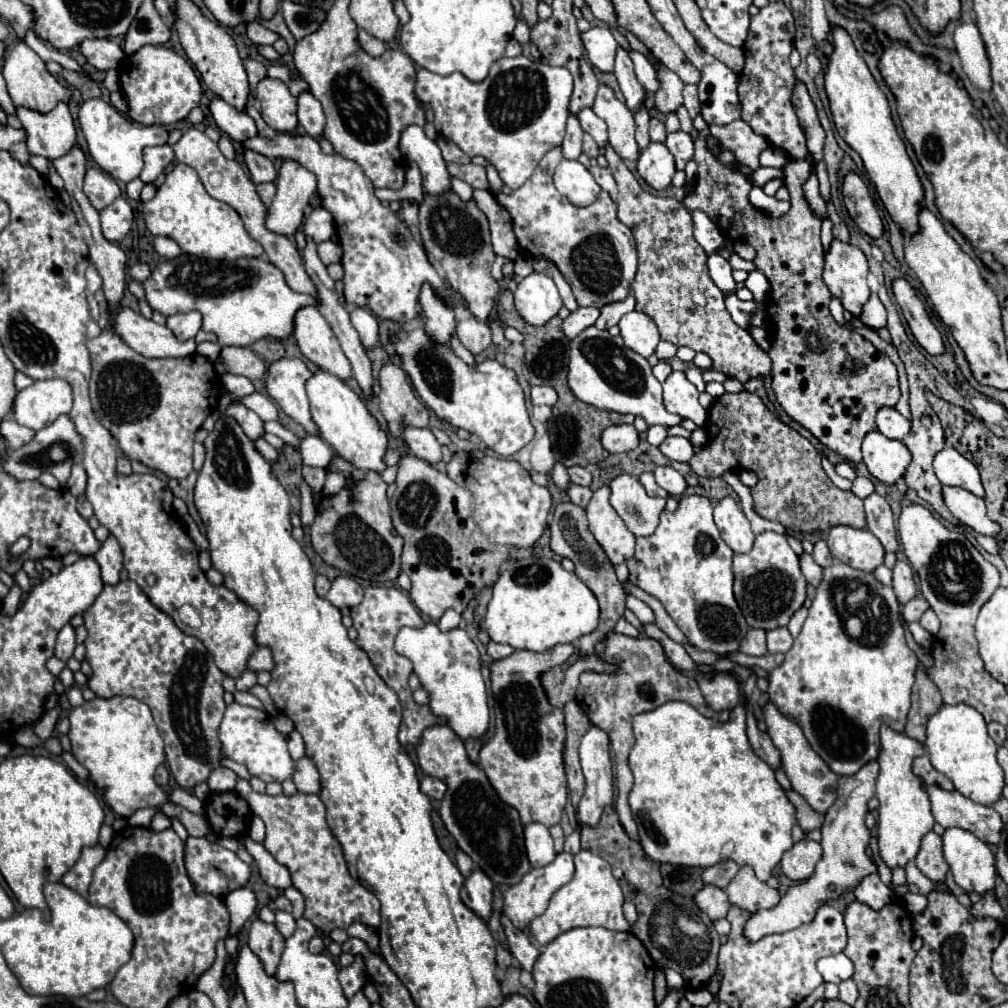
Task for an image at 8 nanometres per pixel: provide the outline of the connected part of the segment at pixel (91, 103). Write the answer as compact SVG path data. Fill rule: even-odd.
M93 98L83 102L79 110L79 124L87 138L89 152L93 160L115 180L129 182L139 176L143 168L143 148L145 146L159 146L167 142L167 130L163 126L141 126L133 124L125 116L121 116L111 104L103 102L101 98Z

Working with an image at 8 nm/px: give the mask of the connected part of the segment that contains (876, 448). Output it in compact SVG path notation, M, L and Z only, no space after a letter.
M873 430L863 440L863 462L871 476L883 484L895 484L911 462L911 452L901 440L885 438L879 430Z

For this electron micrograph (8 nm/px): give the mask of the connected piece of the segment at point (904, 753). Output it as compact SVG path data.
M881 726L881 750L879 750L879 776L877 776L877 798L881 802L881 806L878 808L877 819L877 838L879 846L879 854L883 858L883 862L889 866L889 868L895 868L895 866L905 866L909 860L913 860L917 856L917 850L919 850L919 844L921 844L921 838L933 830L933 814L931 814L931 802L929 802L929 794L925 794L925 782L923 778L915 776L913 774L913 760L923 756L925 754L925 744L923 742L917 742L915 738L909 738L907 734L903 732L895 732L891 730L889 726Z

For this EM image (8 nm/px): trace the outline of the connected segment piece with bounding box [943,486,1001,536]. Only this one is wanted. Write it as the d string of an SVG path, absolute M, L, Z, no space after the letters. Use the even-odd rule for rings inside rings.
M943 486L943 498L947 508L969 528L973 528L975 532L983 534L983 536L999 536L1001 526L993 520L987 518L985 512L985 502L963 490L963 488L953 488L953 486Z

